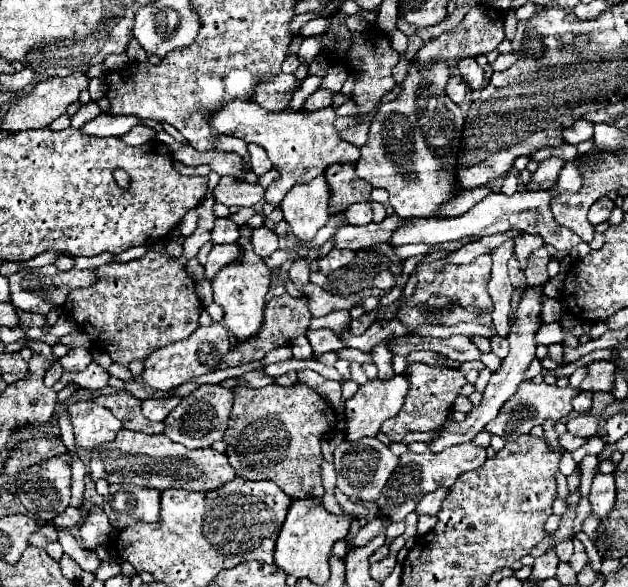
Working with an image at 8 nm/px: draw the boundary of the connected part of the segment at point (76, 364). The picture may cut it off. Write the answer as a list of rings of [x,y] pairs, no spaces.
[[[71,349],[65,357],[59,359],[59,363],[65,371],[83,371],[91,363],[91,351],[89,349]]]

